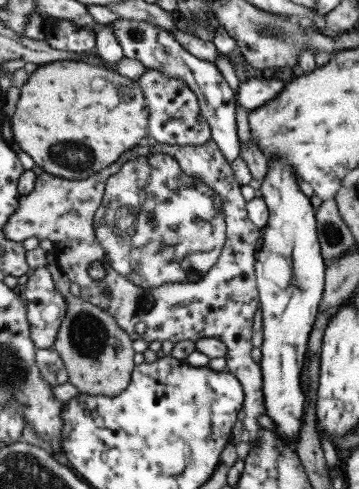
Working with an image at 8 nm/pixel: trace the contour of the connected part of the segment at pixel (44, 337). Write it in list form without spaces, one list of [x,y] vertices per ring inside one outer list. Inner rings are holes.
[[[44,266],[34,268],[28,277],[28,282],[18,290],[28,311],[27,321],[30,325],[30,337],[32,337],[34,345],[37,349],[53,347],[58,330],[66,315],[66,299],[56,289],[51,273]]]

